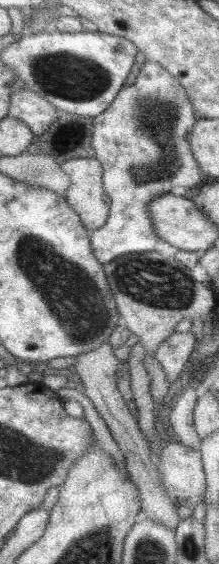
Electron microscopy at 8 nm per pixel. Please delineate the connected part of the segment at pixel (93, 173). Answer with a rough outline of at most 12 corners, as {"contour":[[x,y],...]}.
{"contour":[[101,162],[60,166],[71,180],[67,203],[90,231],[110,213]]}

